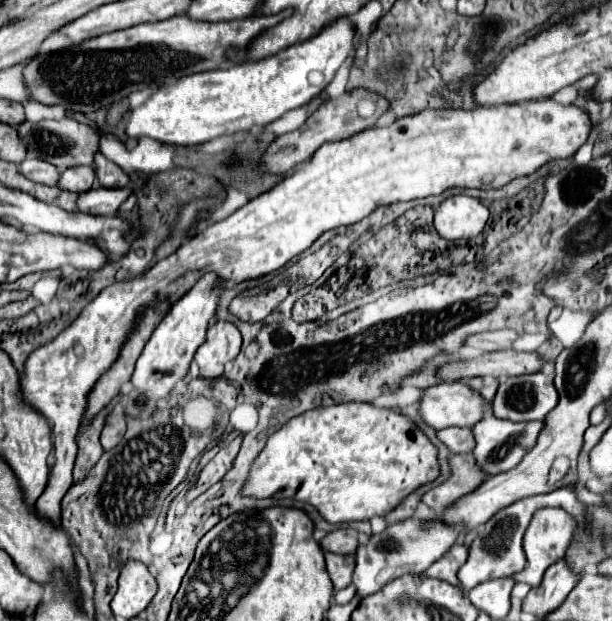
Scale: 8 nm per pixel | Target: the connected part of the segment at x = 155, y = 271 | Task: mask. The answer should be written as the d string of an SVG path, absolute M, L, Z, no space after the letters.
M542 99L542 101L532 101L532 103L528 103L528 105L496 105L496 107L476 107L476 109L470 109L470 111L464 111L464 109L426 109L426 111L420 111L420 113L416 113L416 115L410 115L410 117L402 117L402 119L396 119L392 125L388 125L388 127L376 127L376 129L366 129L366 131L362 131L362 133L356 133L356 135L352 135L352 137L348 137L348 139L342 139L342 141L334 141L334 143L324 143L306 163L302 163L298 169L296 169L296 173L294 175L288 175L286 179L282 179L278 185L274 185L270 191L266 191L266 193L262 193L262 195L258 195L258 197L254 197L254 199L250 199L244 207L240 207L236 213L232 213L230 217L226 217L226 219L222 219L222 221L218 221L218 223L212 223L212 225L208 225L204 231L200 231L198 235L194 235L192 239L188 239L184 245L180 245L170 257L166 257L166 259L162 259L162 261L158 261L150 271L146 271L146 273L142 273L140 277L136 277L134 281L130 281L130 283L114 283L114 285L110 285L110 287L106 287L106 289L102 289L100 291L100 295L88 305L88 307L84 307L84 311L78 315L78 319L68 327L68 329L64 329L56 339L52 339L52 341L48 341L46 345L42 345L42 347L38 347L36 351L32 351L30 355L28 355L28 359L26 359L26 363L24 363L24 371L20 373L20 397L32 407L32 409L36 409L36 411L40 411L40 415L44 415L48 421L50 421L50 425L52 425L52 433L54 433L54 457L56 457L56 461L54 461L54 467L52 467L52 473L50 473L50 481L48 481L48 487L46 487L46 491L38 497L38 501L36 501L36 513L42 517L42 519L46 519L48 523L52 523L52 525L60 525L60 513L62 513L62 509L60 509L60 501L62 501L62 497L66 495L68 489L70 489L70 485L72 485L72 467L74 467L74 459L76 459L76 453L78 453L78 445L76 445L76 433L78 433L78 429L80 429L80 421L82 421L82 415L84 415L84 407L86 407L86 395L88 395L88 391L94 387L94 383L96 383L96 379L108 369L108 365L112 365L114 361L116 361L116 357L118 357L118 349L122 347L122 341L128 337L128 329L132 329L132 321L134 321L134 317L136 317L136 311L140 309L140 307L144 307L148 301L152 303L154 299L166 299L168 297L168 301L170 303L176 303L188 289L192 289L192 285L204 275L204 273L208 273L208 271L214 271L214 273L220 273L220 277L226 281L226 285L228 287L232 287L232 285L236 285L236 283L240 283L240 281L244 281L244 279L256 279L256 277L262 277L262 275L266 275L266 273L272 273L272 271L276 271L276 269L280 269L280 267L284 267L292 257L296 257L298 253L302 253L302 251L306 251L324 231L330 231L330 229L336 229L336 227L342 227L342 225L352 225L352 223L358 223L362 217L366 217L366 215L370 215L376 207L380 207L380 205L392 205L392 203L398 203L398 201L412 201L412 199L418 199L418 197L428 197L428 195L440 195L442 191L446 191L448 187L476 187L476 189L498 189L498 187L502 187L502 185L506 185L508 181L512 181L512 179L516 179L516 177L520 177L520 175L530 175L530 173L534 173L540 165L544 165L544 163L548 163L548 161L554 161L554 159L566 159L566 157L572 157L584 143L586 143L586 139L588 139L588 133L590 133L590 129L592 129L592 125L590 125L590 119L588 119L588 115L582 111L582 109L578 109L576 105L560 105L560 103L556 103L556 101L552 101L552 99Z

